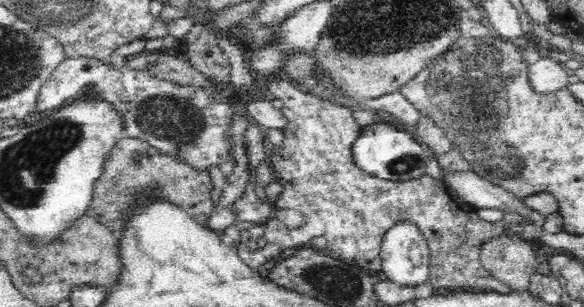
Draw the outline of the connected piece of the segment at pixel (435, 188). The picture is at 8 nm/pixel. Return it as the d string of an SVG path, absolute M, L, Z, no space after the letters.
M287 77L282 79L275 79L273 81L269 81L264 85L265 88L269 88L269 90L275 95L275 98L281 98L283 100L282 111L285 113L285 117L289 119L289 124L307 124L307 132L305 132L305 126L299 130L299 128L290 128L291 132L284 132L285 139L281 144L281 147L275 149L272 153L271 161L273 162L273 166L275 167L276 174L278 174L278 179L283 182L285 185L285 192L279 196L274 205L277 208L294 208L299 210L305 216L305 224L298 228L288 228L281 220L277 218L273 218L266 223L260 223L261 228L263 228L263 234L261 234L262 238L261 242L255 250L250 250L242 246L241 240L237 240L235 242L236 249L239 253L239 257L247 263L247 265L256 269L261 264L264 264L266 261L271 260L275 255L279 254L282 250L285 250L289 247L299 247L305 244L310 244L311 239L314 236L323 236L326 238L326 248L325 251L329 254L333 254L338 258L343 259L345 262L361 267L367 272L373 273L375 275L379 275L380 273L380 252L381 252L381 244L383 244L383 238L385 238L385 234L391 230L391 228L398 226L398 224L414 224L414 228L418 230L418 232L424 236L428 246L428 253L430 256L430 283L435 289L435 291L458 291L461 290L479 290L479 291L503 291L508 290L509 285L501 280L497 280L494 276L491 276L486 268L482 267L480 263L478 252L478 244L487 236L494 235L495 233L500 233L503 228L505 228L506 224L502 220L495 220L495 222L488 222L487 220L483 220L481 216L479 216L479 209L477 206L469 204L467 201L463 200L459 193L455 192L446 181L439 180L437 176L431 176L431 174L423 173L421 176L414 178L413 180L408 180L405 183L400 182L391 182L390 180L383 180L377 178L376 176L371 175L371 173L367 173L367 171L363 170L363 168L359 167L354 159L353 148L355 142L359 139L359 136L362 136L362 130L364 129L361 126L361 123L357 121L357 117L355 117L356 107L349 107L347 105L342 105L341 103L335 103L333 101L328 101L325 99L321 99L317 94L313 94L313 92L307 92L299 85L295 85L291 83Z

